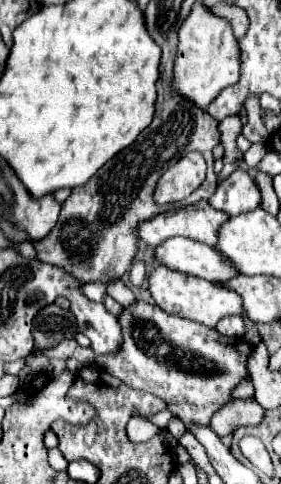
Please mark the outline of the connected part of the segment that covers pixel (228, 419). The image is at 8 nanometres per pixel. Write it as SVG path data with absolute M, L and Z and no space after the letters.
M234 399L214 413L210 427L216 435L224 437L232 433L238 425L258 425L262 421L262 415L264 409L256 399Z

